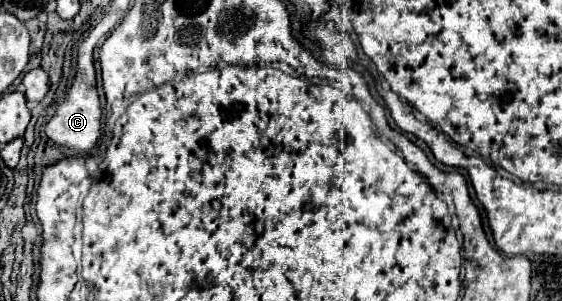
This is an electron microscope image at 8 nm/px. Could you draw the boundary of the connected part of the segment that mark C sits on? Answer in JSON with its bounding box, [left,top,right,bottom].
[47,45,101,155]

